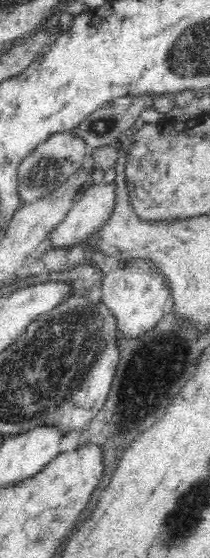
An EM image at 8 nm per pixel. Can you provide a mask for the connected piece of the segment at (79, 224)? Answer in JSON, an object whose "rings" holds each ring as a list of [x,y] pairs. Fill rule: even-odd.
{"rings":[[[114,184],[92,185],[69,209],[63,220],[49,231],[47,246],[53,250],[69,250],[71,246],[84,243],[107,222],[115,204]]]}

